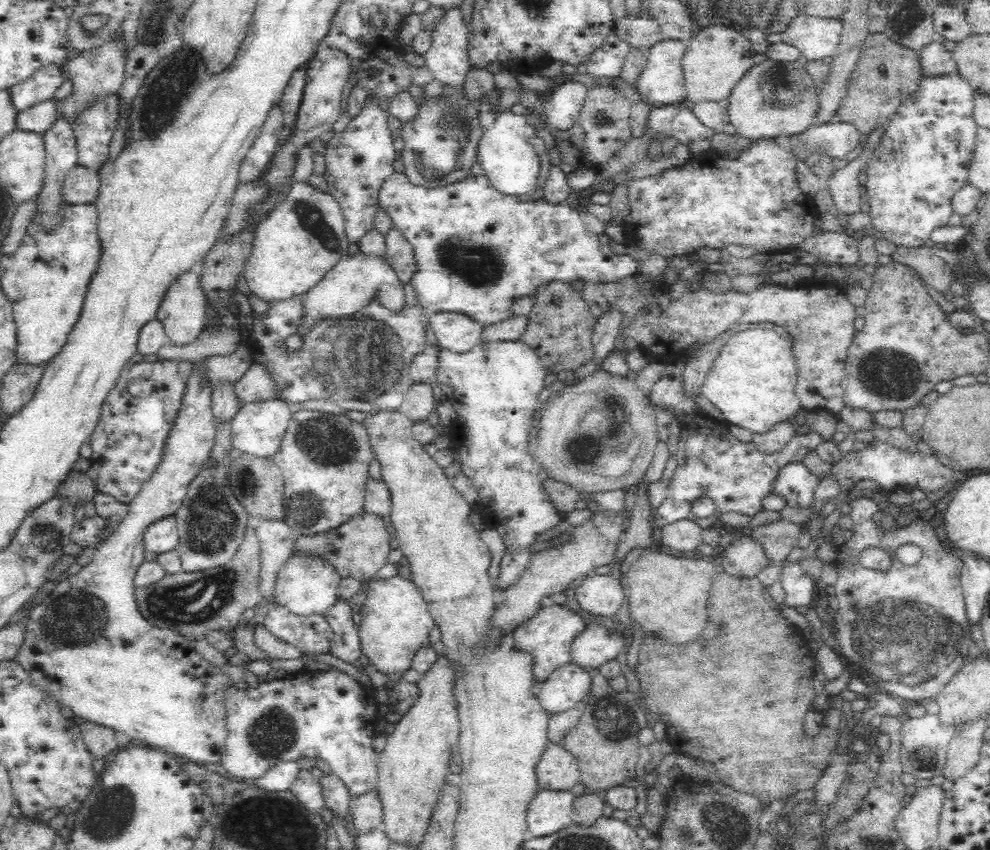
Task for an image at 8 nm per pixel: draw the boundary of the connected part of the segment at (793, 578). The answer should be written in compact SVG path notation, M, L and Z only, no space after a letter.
M799 562L784 564L779 578L785 591L785 605L793 609L808 606L812 602L812 595L818 591L819 584L812 581L812 578L802 571Z

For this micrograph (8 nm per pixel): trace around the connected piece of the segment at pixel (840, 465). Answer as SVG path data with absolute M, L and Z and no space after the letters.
M877 441L866 446L863 450L852 449L833 465L830 465L828 475L836 479L836 483L841 483L843 489L858 484L862 480L874 480L881 490L913 490L914 488L926 492L936 492L946 486L958 474L958 470L950 470L948 466L938 462L932 454L924 454L922 451L913 453L903 451L886 442Z

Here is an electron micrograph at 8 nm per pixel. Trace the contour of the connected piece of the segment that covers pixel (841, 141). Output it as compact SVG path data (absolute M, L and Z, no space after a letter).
M840 121L824 126L812 125L805 132L790 136L789 140L794 146L795 156L800 160L804 160L806 154L814 152L816 148L839 159L852 152L863 137L854 124Z

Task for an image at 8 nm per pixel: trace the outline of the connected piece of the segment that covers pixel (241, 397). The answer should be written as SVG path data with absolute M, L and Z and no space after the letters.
M254 362L233 385L234 393L241 404L276 399L272 390L272 379L268 378L268 373L257 362Z

